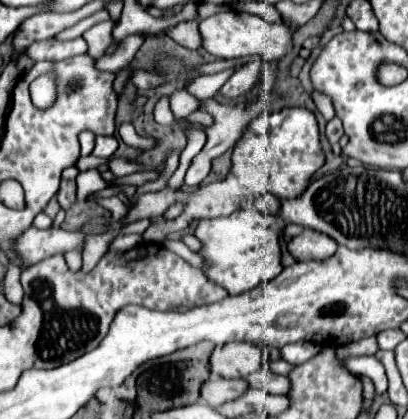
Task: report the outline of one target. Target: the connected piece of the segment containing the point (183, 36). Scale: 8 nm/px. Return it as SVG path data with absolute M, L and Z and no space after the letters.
M183 20L175 26L169 26L165 30L165 34L171 40L175 40L177 44L195 50L195 48L201 48L201 34L199 34L197 26L199 26L199 20Z

